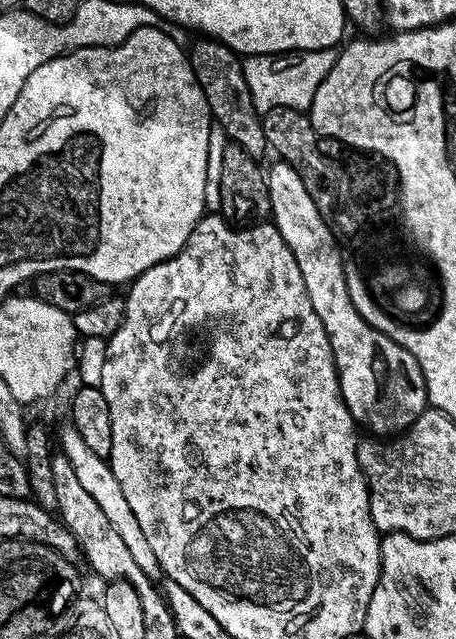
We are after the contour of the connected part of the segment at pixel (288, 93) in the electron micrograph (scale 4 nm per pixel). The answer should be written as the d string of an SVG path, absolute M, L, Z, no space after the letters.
M330 50L245 57L242 69L259 113L265 114L269 108L280 106L309 109L320 82L324 82L324 78L332 70L334 57L335 53Z

